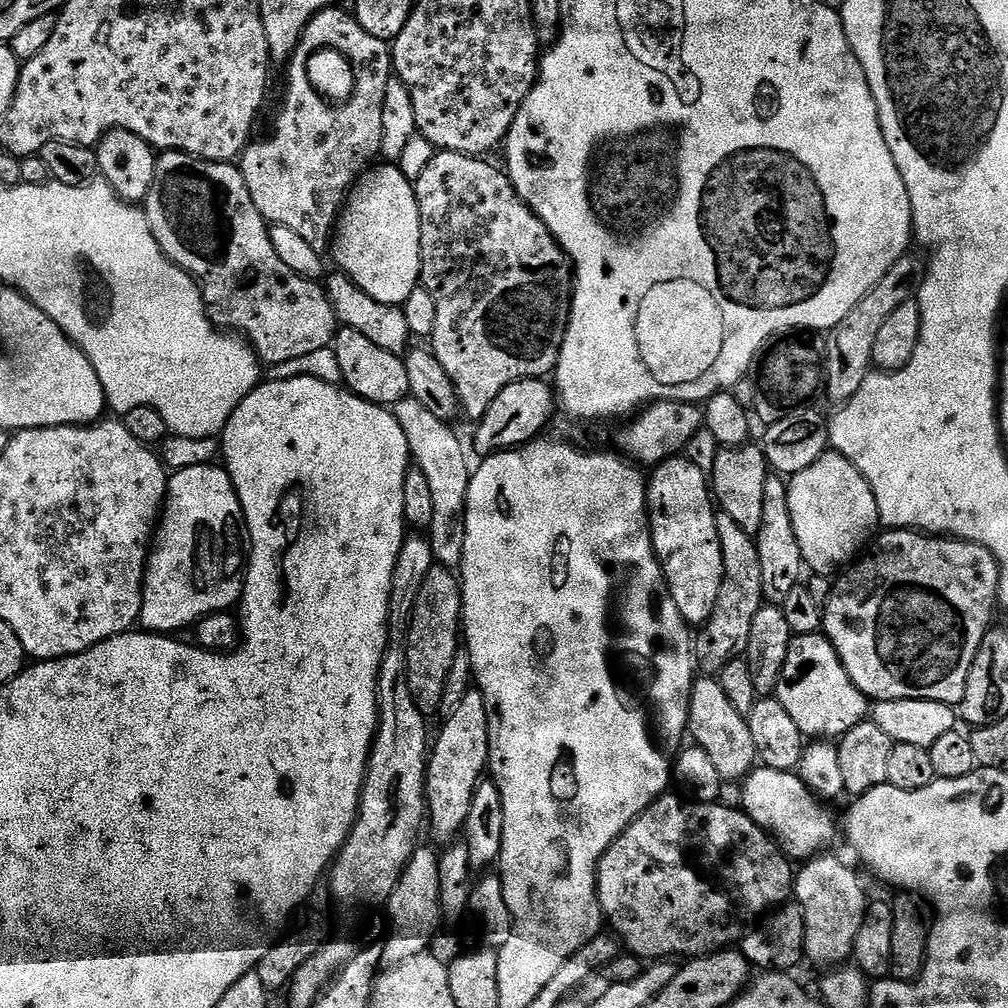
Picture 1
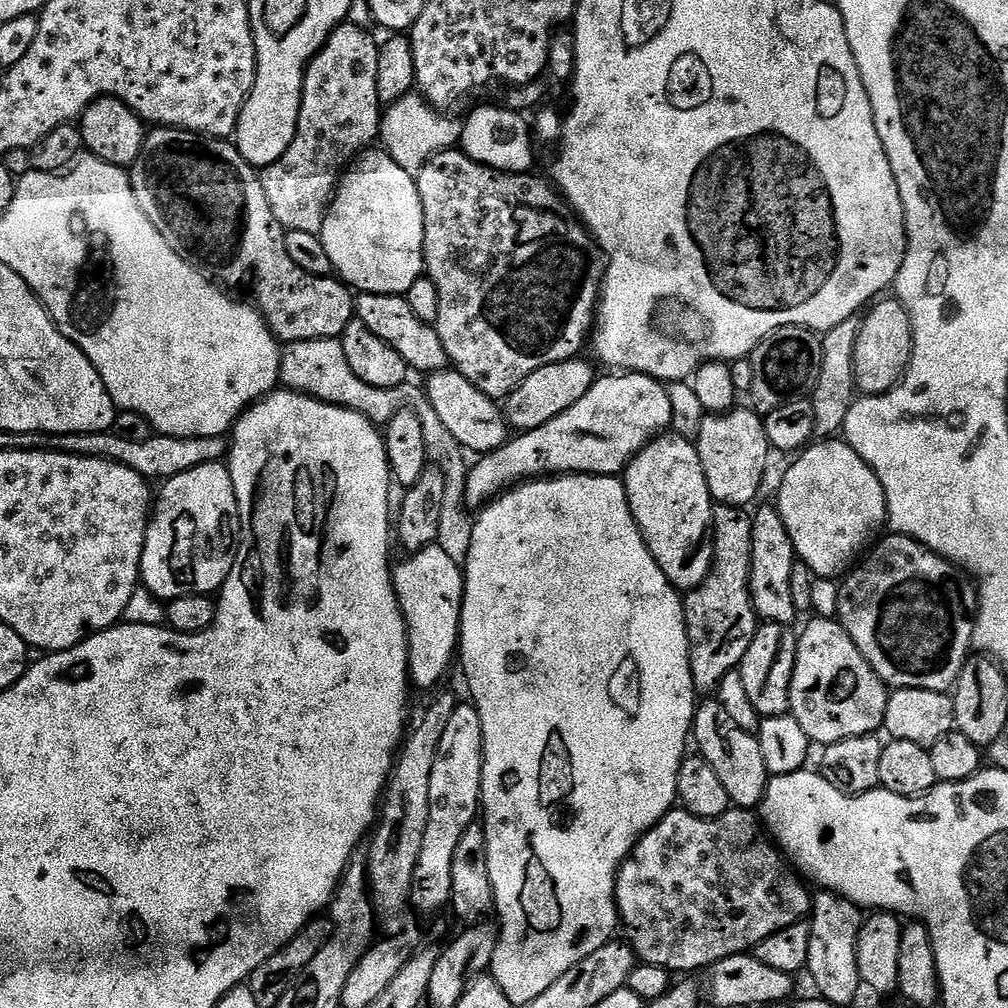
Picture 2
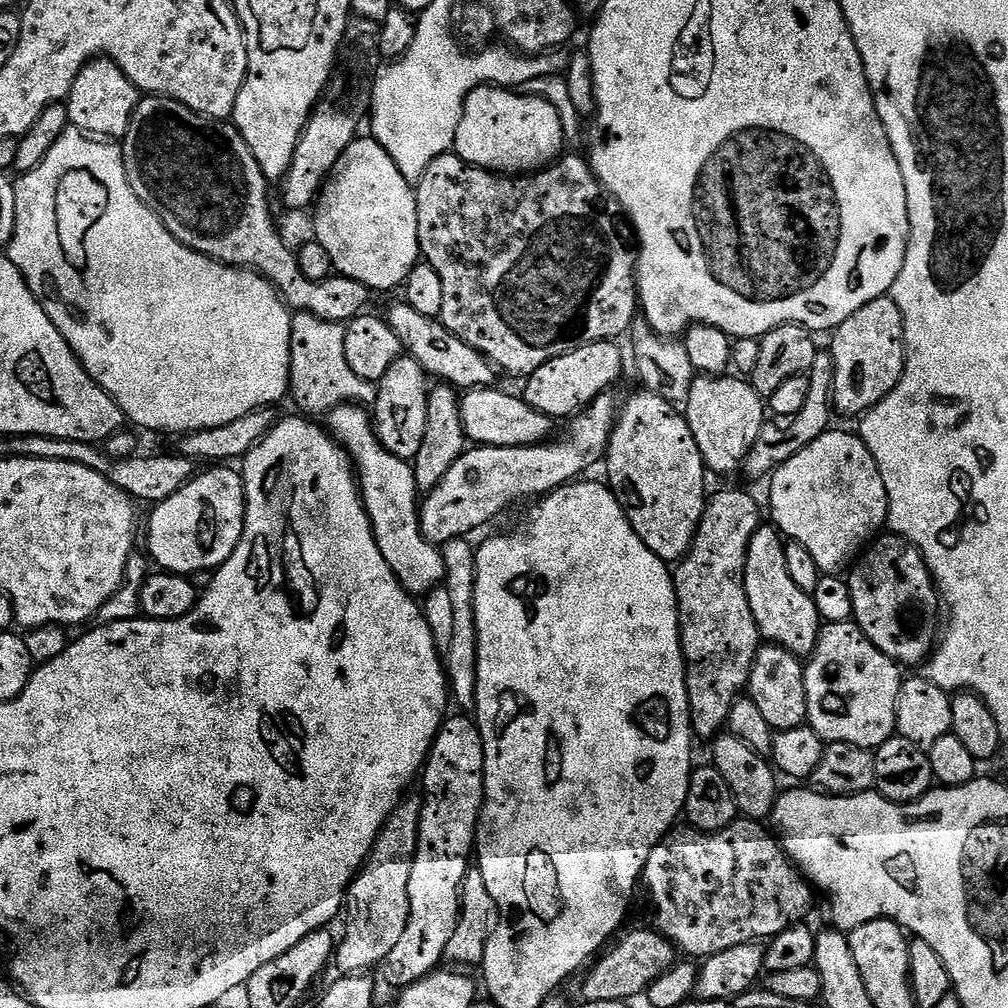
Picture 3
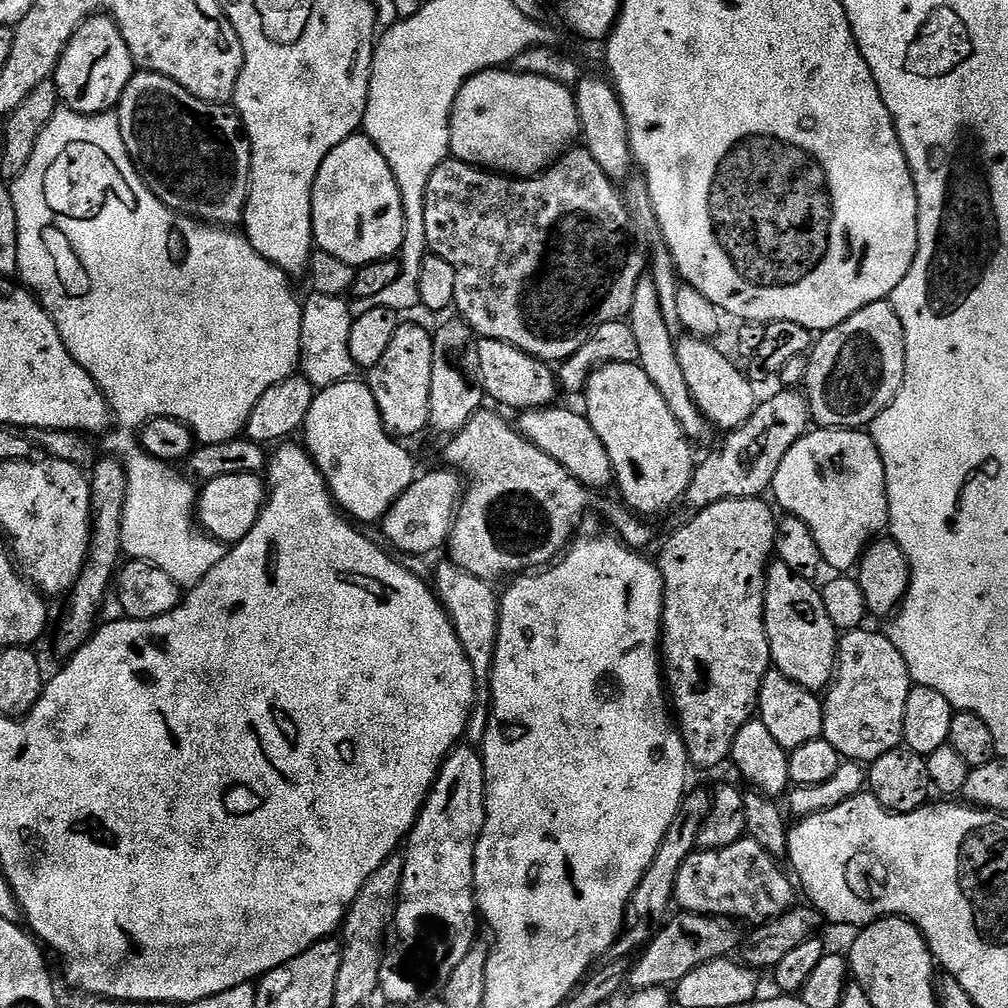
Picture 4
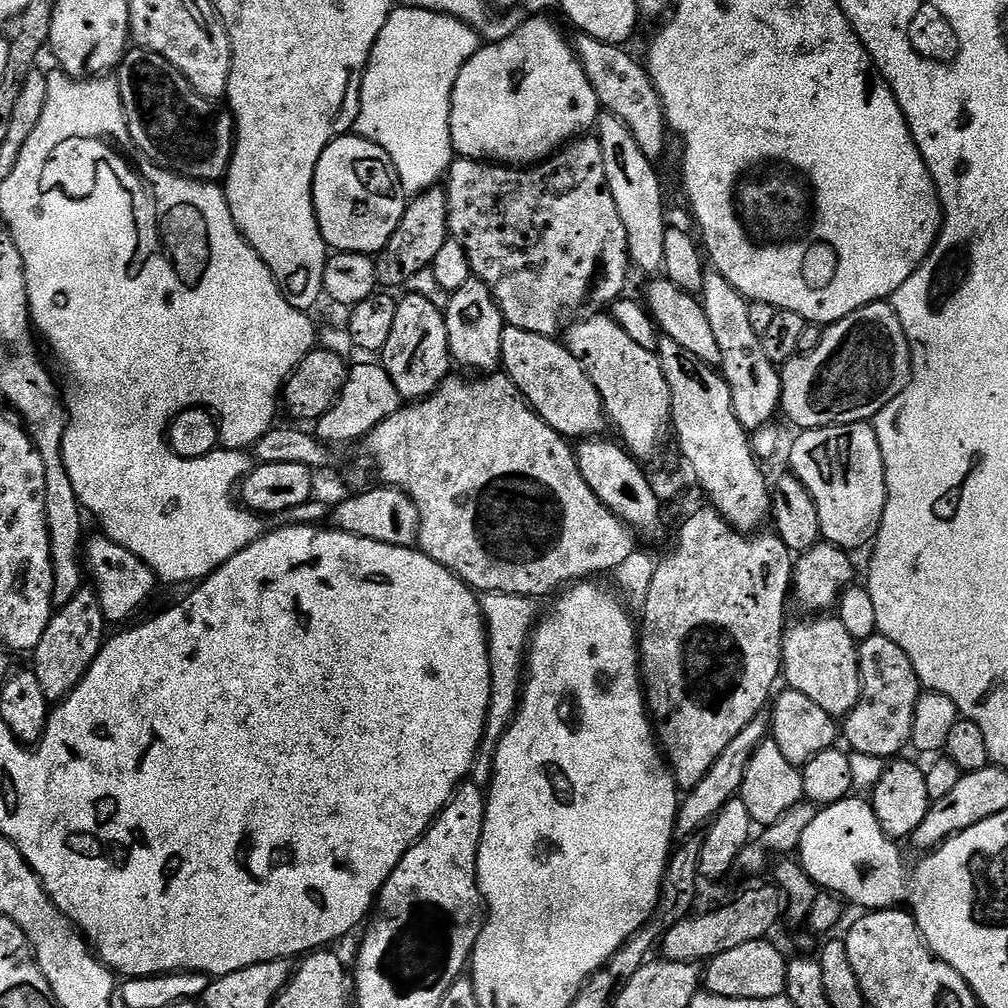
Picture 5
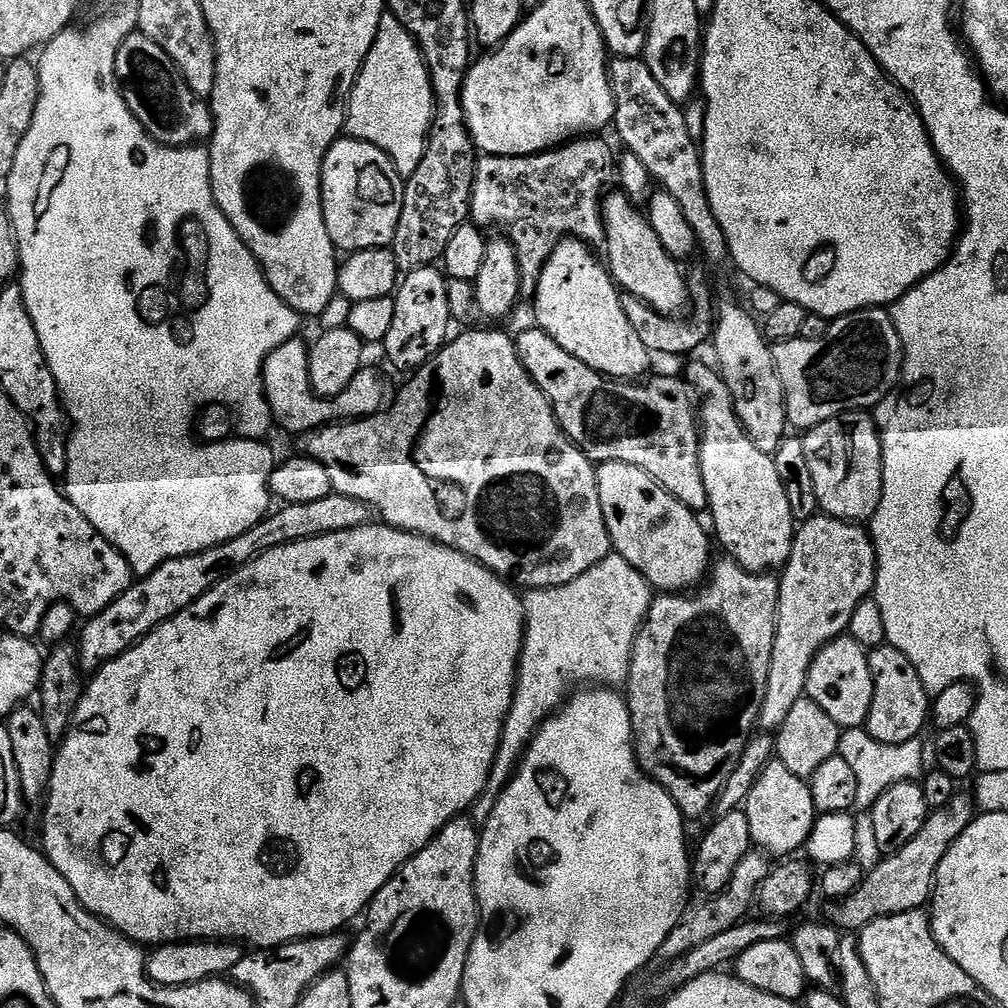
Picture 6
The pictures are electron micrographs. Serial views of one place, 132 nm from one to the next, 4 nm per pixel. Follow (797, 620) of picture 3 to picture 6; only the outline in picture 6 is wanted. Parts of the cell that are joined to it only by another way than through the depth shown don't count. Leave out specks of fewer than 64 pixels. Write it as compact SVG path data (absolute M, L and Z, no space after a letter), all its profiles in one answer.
M847 634L831 640L812 660L806 696L822 706L822 710L826 710L830 718L834 718L840 729L863 729L868 723L870 702L874 702L874 682L865 648Z

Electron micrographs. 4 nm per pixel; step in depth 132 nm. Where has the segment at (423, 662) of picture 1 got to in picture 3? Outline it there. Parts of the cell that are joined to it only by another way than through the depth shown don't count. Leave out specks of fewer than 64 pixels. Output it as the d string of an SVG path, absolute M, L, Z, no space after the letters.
M343 404L336 407L328 414L326 424L332 438L340 444L353 463L360 497L371 520L375 544L382 551L387 565L394 570L400 584L413 596L424 594L436 585L439 587L445 576L444 556L437 545L429 543L421 533L418 503L420 491L411 463L383 448L376 437L369 411L361 405Z

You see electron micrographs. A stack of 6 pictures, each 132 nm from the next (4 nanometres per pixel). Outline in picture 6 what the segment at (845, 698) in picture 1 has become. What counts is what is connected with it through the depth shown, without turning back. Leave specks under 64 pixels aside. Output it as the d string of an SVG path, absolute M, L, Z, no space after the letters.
M887 642L868 652L870 674L874 682L874 702L870 702L870 714L866 731L868 735L882 744L910 742L921 735L924 723L930 720L930 693L922 686L914 662L902 654L893 644Z

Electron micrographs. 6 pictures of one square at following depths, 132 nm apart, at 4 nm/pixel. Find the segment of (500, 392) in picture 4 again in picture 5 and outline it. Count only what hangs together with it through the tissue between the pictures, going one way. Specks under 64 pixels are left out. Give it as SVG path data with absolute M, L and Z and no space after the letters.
M505 327L502 334L502 350L500 351L503 371L512 379L514 386L520 395L528 401L530 407L545 420L548 425L565 438L580 436L579 438L596 438L606 427L604 415L604 403L586 370L570 354L570 350L559 339L543 336L542 334L530 334L530 330L518 330Z

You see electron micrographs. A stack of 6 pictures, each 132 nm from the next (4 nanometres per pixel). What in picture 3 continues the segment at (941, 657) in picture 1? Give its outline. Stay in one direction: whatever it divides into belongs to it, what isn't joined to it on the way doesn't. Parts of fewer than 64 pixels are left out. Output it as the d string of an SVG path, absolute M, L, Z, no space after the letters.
M895 534L887 535L881 535L859 557L858 563L851 569L852 576L847 577L848 589L852 595L854 623L864 631L866 638L870 638L870 642L874 642L874 646L878 646L878 650L882 650L882 654L886 654L897 664L901 666L917 664L920 666L932 655L938 643L938 633L942 628L940 593L936 591L936 583L932 580L930 570L919 550Z

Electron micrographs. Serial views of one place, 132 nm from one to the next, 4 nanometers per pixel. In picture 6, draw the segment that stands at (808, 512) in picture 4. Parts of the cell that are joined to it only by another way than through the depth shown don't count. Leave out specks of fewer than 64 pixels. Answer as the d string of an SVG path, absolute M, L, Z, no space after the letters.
M867 411L863 412L847 412L844 416L835 416L832 420L827 420L811 429L803 437L806 446L806 462L810 466L810 474L814 474L814 490L816 497L820 503L819 511L826 516L833 516L839 520L847 520L849 522L868 522L878 510L878 502L882 502L882 490L884 489L884 451L880 445L880 429L876 427L875 419Z

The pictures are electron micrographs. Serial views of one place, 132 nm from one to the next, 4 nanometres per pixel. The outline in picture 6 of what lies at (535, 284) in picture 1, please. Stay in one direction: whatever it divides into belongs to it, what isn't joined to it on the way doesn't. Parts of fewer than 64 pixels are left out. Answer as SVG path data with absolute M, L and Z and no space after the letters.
M577 138L551 150L527 156L481 155L474 170L471 223L481 230L501 228L516 248L520 267L520 295L536 295L538 277L552 251L565 238L575 238L589 246L604 244L602 197L608 171L613 171L612 148L604 138Z

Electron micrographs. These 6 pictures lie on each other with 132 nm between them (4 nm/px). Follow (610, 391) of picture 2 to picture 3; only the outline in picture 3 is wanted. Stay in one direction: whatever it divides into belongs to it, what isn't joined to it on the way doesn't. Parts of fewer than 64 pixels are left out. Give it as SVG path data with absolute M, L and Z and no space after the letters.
M605 394L588 405L583 412L578 412L571 417L569 424L572 425L551 442L541 442L530 446L506 446L505 448L469 447L458 458L458 462L454 462L454 466L446 470L446 478L438 482L436 489L423 497L419 505L422 535L429 543L437 546L449 544L452 540L471 537L471 532L478 531L483 524L488 524L495 516L502 515L511 504L516 504L519 500L528 500L531 496L543 498L548 493L564 487L565 484L573 483L577 478L583 477L580 476L583 472L590 471L599 460L601 463L607 457L608 443L616 426L617 417L618 400L616 404L612 394Z

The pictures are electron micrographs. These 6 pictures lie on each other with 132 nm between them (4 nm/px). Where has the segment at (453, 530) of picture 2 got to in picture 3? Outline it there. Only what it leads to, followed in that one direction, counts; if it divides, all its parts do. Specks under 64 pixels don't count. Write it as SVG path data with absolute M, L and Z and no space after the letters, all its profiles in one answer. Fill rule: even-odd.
M296 312L292 317L288 387L290 400L301 408L297 409L305 417L327 417L343 404L375 405L376 384L358 378L358 374L350 370L350 362L346 362L344 330L345 325L323 320L309 312ZM461 538L458 540L452 540L449 544L443 545L442 553L444 556L445 562L445 576L443 581L443 587L448 587L448 608L452 611L452 637L448 640L448 652L446 648L446 655L443 657L444 667L448 673L448 683L450 685L450 696L454 701L455 707L456 704L461 713L472 714L476 711L476 619L474 618L474 586L476 585L476 558L474 555L473 545L468 545L469 541L467 539Z

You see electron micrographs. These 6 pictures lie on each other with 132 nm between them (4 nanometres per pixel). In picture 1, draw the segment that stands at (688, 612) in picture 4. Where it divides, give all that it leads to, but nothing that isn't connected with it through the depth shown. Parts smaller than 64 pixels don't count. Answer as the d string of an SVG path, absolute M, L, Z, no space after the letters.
M720 514L716 517L718 542L722 542L722 562L724 577L722 590L718 590L718 602L714 614L710 614L707 624L694 636L694 659L699 671L704 674L718 674L726 665L741 659L748 651L750 626L754 623L754 614L765 603L762 590L762 562L753 537L746 535L742 526L734 518Z

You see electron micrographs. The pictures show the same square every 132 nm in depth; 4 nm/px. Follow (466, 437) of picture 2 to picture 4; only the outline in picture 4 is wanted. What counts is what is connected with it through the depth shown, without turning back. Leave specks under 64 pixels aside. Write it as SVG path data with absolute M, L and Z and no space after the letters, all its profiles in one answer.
M561 406L547 408L530 408L519 413L518 431L526 437L538 450L550 454L580 484L589 490L604 488L613 483L610 454L606 454L606 446L602 446L602 438L594 434L594 426L590 426L587 415L583 411L571 412Z

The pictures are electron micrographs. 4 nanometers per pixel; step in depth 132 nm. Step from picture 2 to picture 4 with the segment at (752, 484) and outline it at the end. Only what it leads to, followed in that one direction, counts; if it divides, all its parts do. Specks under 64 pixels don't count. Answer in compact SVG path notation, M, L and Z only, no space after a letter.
M687 334L681 335L675 341L678 364L682 366L686 386L698 410L708 419L713 429L721 428L721 433L727 434L747 422L750 414L756 409L758 395L756 396L755 386L740 373L741 365L735 359L727 360L712 344L715 343Z

